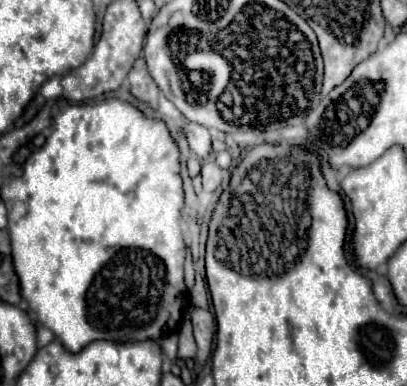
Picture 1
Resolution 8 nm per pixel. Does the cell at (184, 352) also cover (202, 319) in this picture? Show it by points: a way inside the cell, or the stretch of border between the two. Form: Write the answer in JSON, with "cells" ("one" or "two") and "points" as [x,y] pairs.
{"cells":"two","points":[[189,320],[190,323],[192,323],[192,331],[198,348],[195,360]]}

